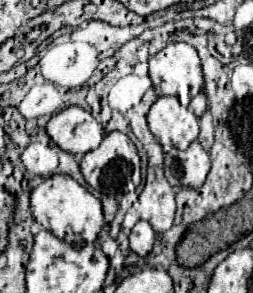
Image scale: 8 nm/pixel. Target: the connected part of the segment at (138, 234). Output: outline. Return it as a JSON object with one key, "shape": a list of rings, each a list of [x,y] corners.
{"shape":[[[140,220],[130,232],[130,250],[144,258],[152,250],[154,240],[156,240],[156,232],[150,228],[150,224]]]}

